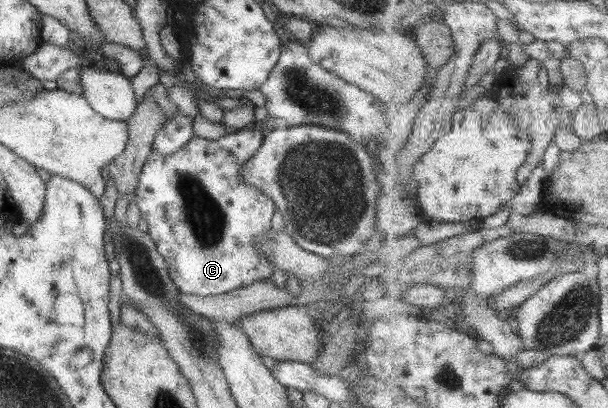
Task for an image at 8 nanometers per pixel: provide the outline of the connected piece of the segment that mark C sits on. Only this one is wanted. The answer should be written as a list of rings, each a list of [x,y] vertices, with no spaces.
[[[252,127],[238,131],[230,131],[215,141],[191,136],[191,139],[189,139],[181,149],[178,149],[175,153],[169,155],[162,156],[153,149],[149,152],[141,169],[140,177],[138,178],[133,203],[137,206],[140,217],[145,219],[145,223],[148,225],[147,231],[149,231],[149,238],[155,245],[157,253],[163,258],[163,261],[165,261],[166,268],[168,269],[168,276],[179,292],[194,296],[214,296],[227,293],[228,291],[237,288],[247,287],[257,280],[263,281],[271,275],[273,271],[272,263],[258,253],[259,250],[257,250],[257,247],[259,247],[259,241],[267,235],[267,231],[270,229],[269,221],[271,221],[272,212],[275,211],[275,207],[273,202],[269,200],[269,197],[261,194],[261,192],[255,190],[255,188],[249,186],[249,184],[245,184],[245,182],[239,178],[239,169],[241,169],[241,165],[257,151],[263,138],[264,133],[261,132],[259,128]]]

